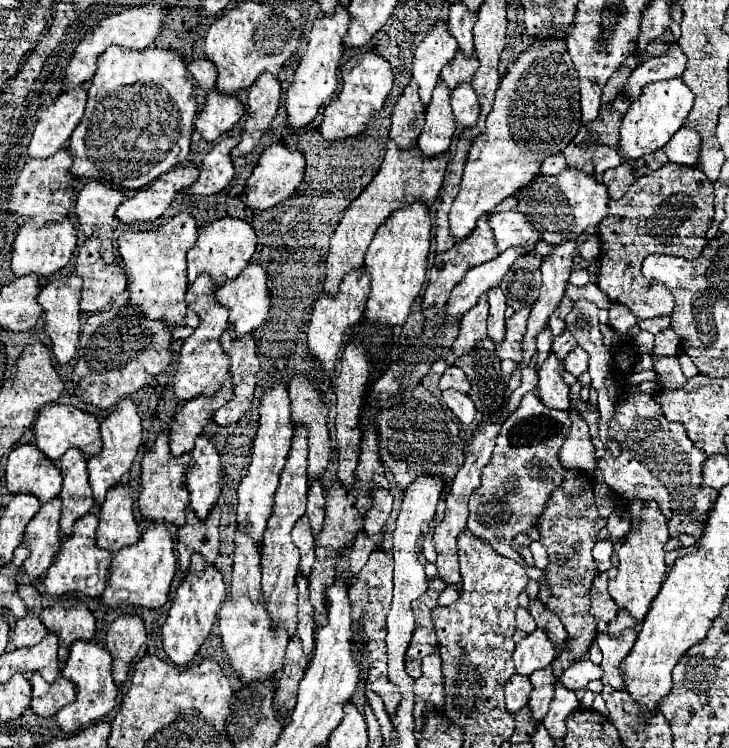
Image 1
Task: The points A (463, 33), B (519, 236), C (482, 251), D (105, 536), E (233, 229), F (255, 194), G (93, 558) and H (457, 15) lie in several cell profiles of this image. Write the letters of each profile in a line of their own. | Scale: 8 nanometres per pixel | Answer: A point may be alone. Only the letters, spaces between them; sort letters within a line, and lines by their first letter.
A H
B
C
D
E
F
G

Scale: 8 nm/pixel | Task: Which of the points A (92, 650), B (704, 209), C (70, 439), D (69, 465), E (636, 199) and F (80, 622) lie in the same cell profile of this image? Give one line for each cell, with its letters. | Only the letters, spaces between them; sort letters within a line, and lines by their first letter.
A
B E
C
D
F

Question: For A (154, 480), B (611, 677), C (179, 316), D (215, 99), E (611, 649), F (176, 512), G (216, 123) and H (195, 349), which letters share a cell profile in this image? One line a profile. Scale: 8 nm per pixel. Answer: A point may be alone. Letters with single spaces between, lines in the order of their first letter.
A F
B E
C
D G
H

